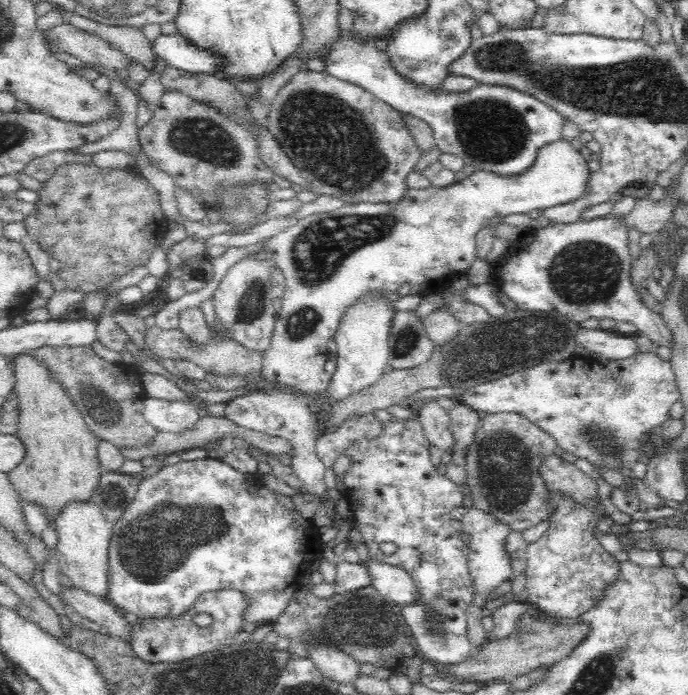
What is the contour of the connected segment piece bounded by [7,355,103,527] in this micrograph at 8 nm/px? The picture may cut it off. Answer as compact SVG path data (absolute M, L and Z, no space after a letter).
M22 355L16 357L13 361L11 361L11 365L15 371L15 391L18 393L21 402L21 415L19 422L19 431L18 436L23 440L23 443L26 445L26 458L22 461L22 464L18 466L18 468L14 468L12 472L8 473L9 482L13 485L15 490L18 492L18 495L21 497L21 500L26 503L34 506L37 510L40 510L50 524L50 527L55 527L58 518L62 516L64 512L64 508L68 508L70 504L90 504L92 498L94 498L94 494L96 494L96 489L100 486L102 468L99 464L99 454L98 447L99 441L98 438L94 437L92 431L84 424L84 419L82 419L82 415L80 415L80 411L76 411L70 399L64 395L64 391L62 391L62 387L58 385L58 383L54 383L48 375L46 375L46 369L40 365L40 363L36 363L30 355Z

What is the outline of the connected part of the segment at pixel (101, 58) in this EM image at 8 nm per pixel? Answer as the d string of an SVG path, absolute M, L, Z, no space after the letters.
M70 24L54 26L45 32L46 39L56 45L59 52L70 54L90 65L101 65L105 70L124 69L127 58L108 43L74 28Z

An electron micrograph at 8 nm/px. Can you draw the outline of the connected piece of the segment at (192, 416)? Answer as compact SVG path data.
M148 397L143 402L143 417L158 432L179 433L191 429L200 415L188 403Z

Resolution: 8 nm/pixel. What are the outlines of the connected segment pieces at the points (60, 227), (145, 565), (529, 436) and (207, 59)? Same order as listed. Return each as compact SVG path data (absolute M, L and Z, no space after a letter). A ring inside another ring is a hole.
M66 162L66 164L58 166L58 168L54 168L54 172L48 176L48 180L42 182L40 190L36 193L38 193L38 200L32 204L32 212L24 215L22 220L24 227L26 227L26 234L36 240L36 242L39 242L50 257L59 260L59 276L67 288L78 292L89 293L104 290L112 282L116 282L122 276L132 272L133 268L137 266L144 267L152 254L159 248L159 240L164 232L168 230L170 224L174 223L174 221L169 220L161 207L159 192L151 185L149 177L142 175L136 166L129 168L100 168L92 162L88 164L84 164L83 162Z
M206 457L203 459L180 461L178 464L168 464L162 467L154 476L148 478L140 478L139 488L134 504L130 504L126 514L122 516L122 520L118 520L112 529L112 539L110 544L110 602L123 613L130 613L137 616L142 621L149 620L176 620L180 618L192 608L196 599L203 592L219 591L222 589L234 590L244 597L244 606L242 610L243 624L257 624L258 628L264 625L273 625L276 620L288 610L292 598L296 592L305 585L302 583L307 567L316 562L321 555L322 548L319 545L319 527L302 513L296 510L288 510L286 506L282 506L277 502L275 494L270 492L263 485L262 478L257 474L242 474L238 470L234 470L230 464L219 458Z
M499 412L483 414L479 422L475 439L466 451L467 485L471 490L473 508L491 513L494 518L508 525L511 531L520 533L549 519L551 514L548 505L549 491L539 476L542 454L553 452L557 440L544 429L534 424L521 412Z
M160 34L150 43L151 50L166 65L188 73L214 73L217 60L212 54L194 48L188 40L176 34Z

